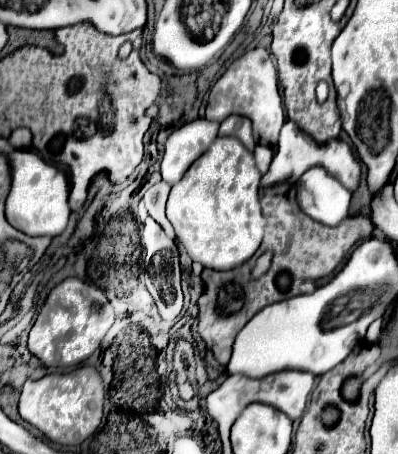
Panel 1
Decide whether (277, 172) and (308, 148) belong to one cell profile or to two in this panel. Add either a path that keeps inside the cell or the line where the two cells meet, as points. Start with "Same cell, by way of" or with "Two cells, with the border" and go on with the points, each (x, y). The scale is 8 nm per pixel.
Same cell, by way of (292, 161)

